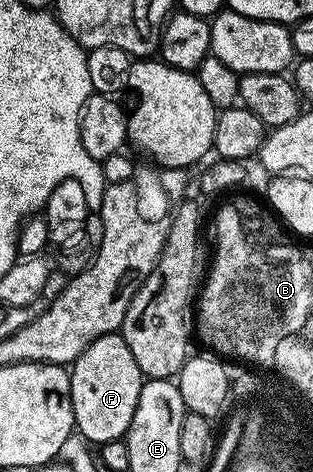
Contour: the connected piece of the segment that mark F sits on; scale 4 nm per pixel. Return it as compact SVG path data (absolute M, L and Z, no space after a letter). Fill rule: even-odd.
M118 332L96 338L77 356L69 373L76 432L94 446L123 439L132 414L136 414L136 402L144 383L140 366L136 366L136 358L128 350L128 342Z

